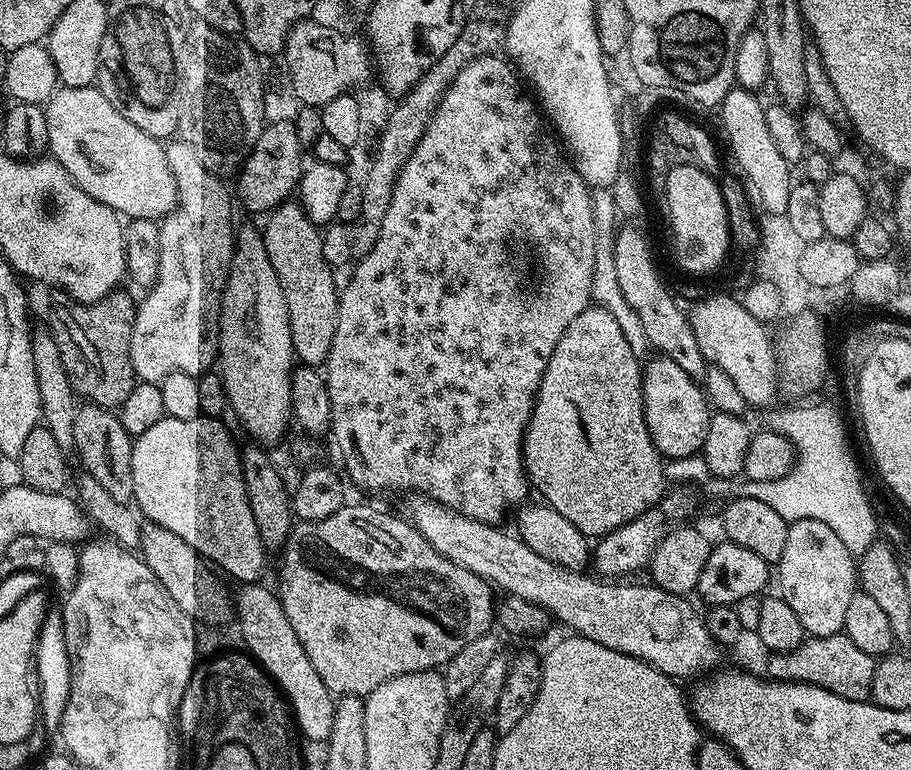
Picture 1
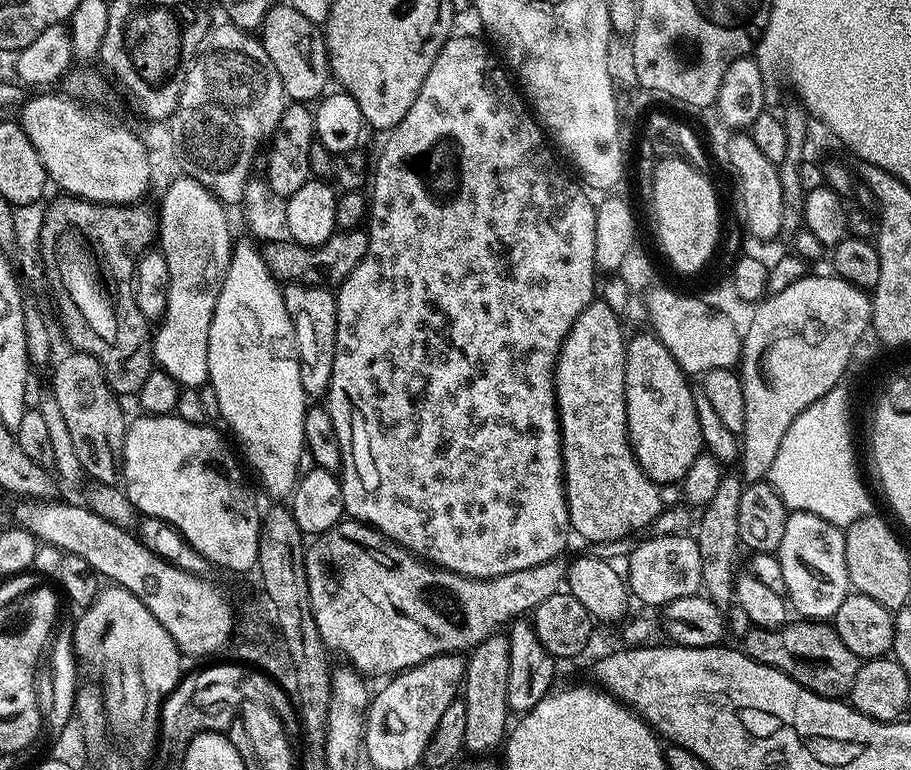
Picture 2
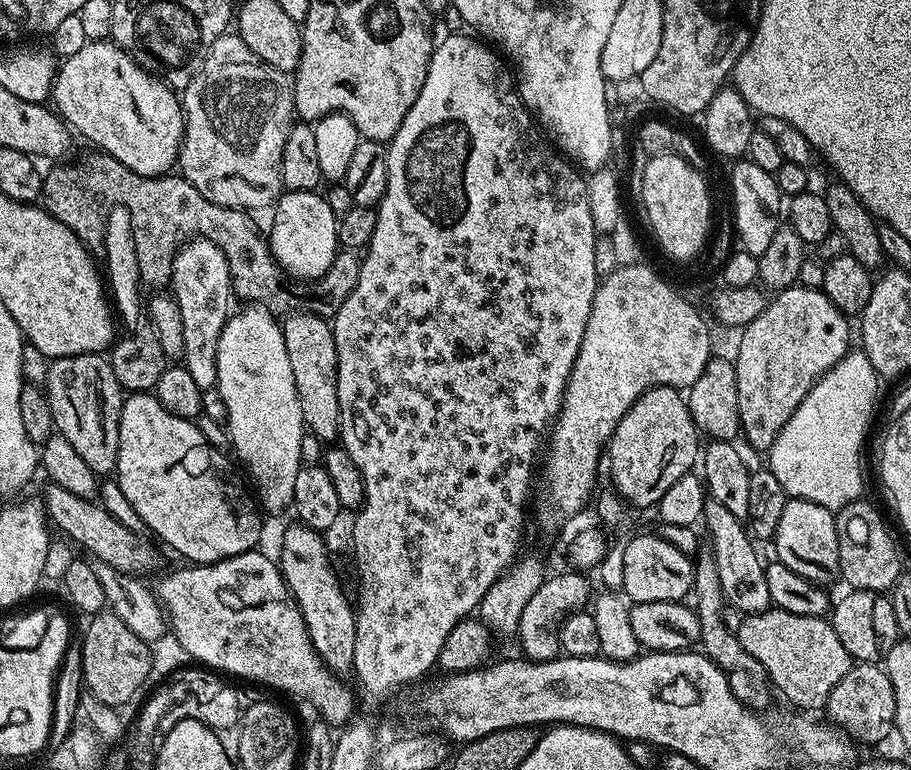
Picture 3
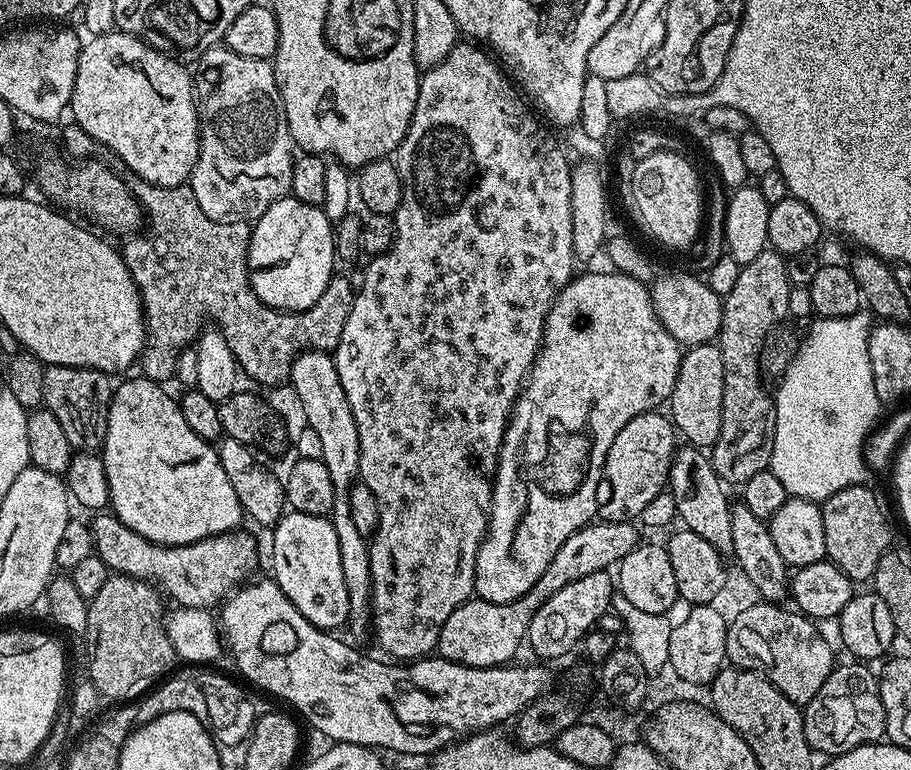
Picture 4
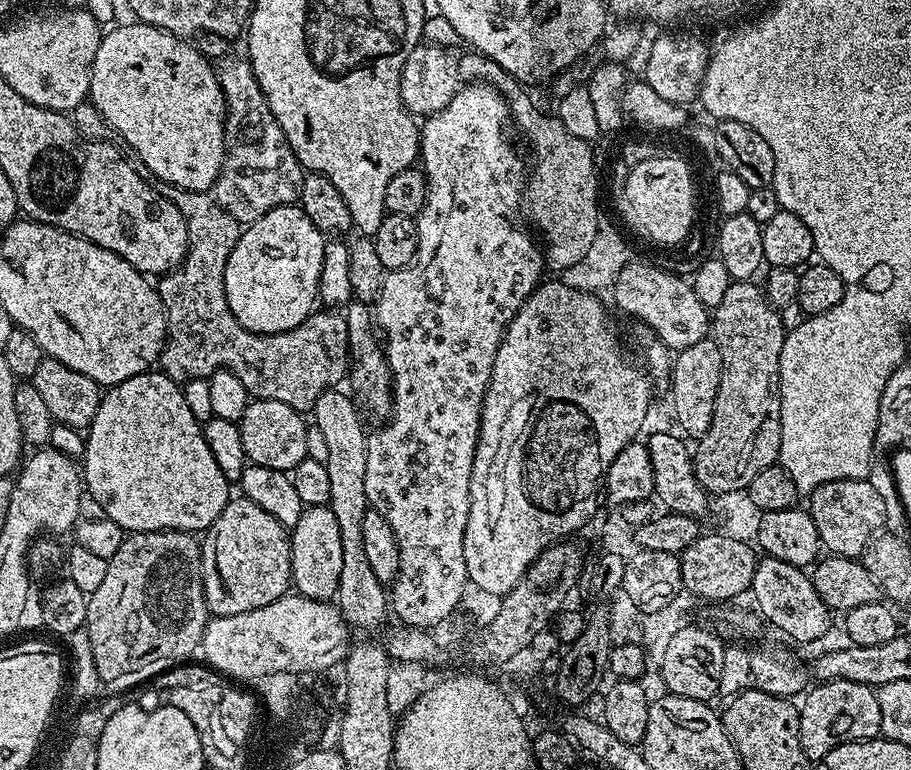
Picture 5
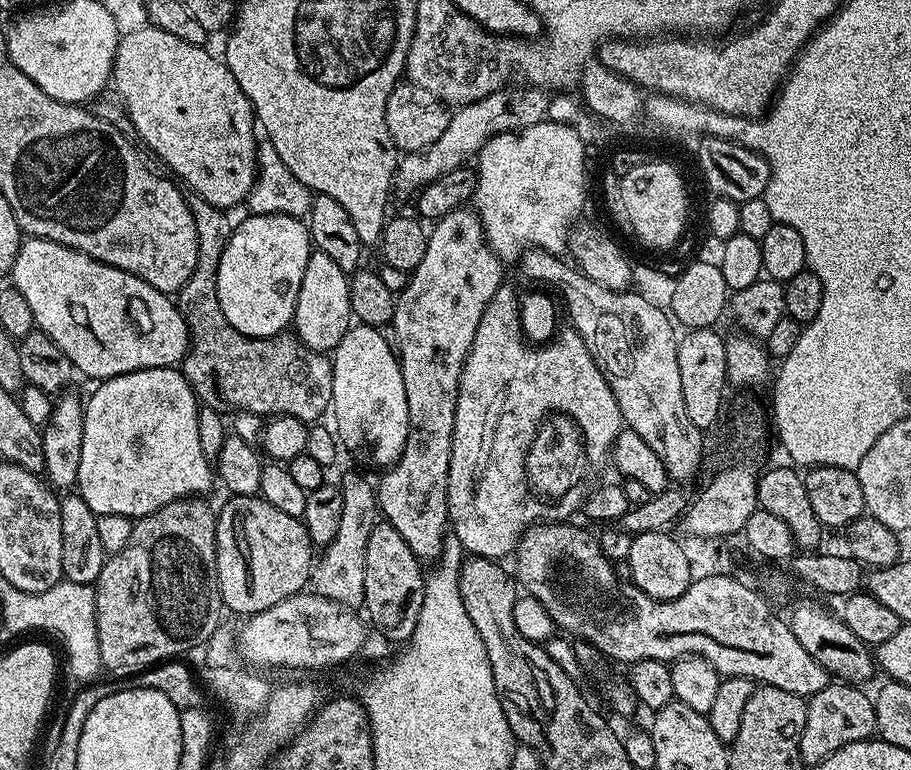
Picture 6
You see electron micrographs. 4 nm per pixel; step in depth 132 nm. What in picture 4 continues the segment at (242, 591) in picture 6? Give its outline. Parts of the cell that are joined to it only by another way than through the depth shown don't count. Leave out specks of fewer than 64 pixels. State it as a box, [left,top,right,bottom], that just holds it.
[91,514,260,609]

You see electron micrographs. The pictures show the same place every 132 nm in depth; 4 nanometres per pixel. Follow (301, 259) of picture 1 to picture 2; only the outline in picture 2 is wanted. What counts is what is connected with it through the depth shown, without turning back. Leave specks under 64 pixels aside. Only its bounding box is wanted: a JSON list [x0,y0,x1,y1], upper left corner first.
[283,284,336,398]

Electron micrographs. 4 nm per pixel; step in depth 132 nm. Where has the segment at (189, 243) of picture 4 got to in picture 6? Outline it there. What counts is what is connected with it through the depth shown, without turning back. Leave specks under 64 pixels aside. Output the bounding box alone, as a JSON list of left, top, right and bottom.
[178,191,332,422]

